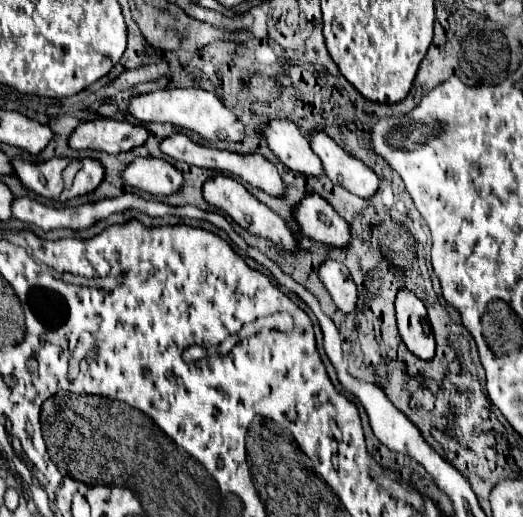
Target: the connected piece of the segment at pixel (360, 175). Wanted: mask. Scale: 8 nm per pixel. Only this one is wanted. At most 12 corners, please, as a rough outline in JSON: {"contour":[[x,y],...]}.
{"contour":[[324,132],[310,136],[324,174],[360,198],[378,190],[378,176]]}

